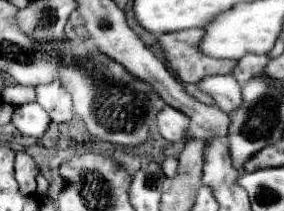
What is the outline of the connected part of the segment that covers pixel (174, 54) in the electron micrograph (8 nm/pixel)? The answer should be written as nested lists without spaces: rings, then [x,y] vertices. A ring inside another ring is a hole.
[[[184,29],[174,33],[164,33],[158,39],[160,49],[164,51],[164,59],[168,67],[178,75],[178,79],[188,83],[198,83],[198,79],[206,75],[222,75],[230,73],[236,61],[218,61],[202,55],[198,51],[198,43],[204,35],[204,29]]]

